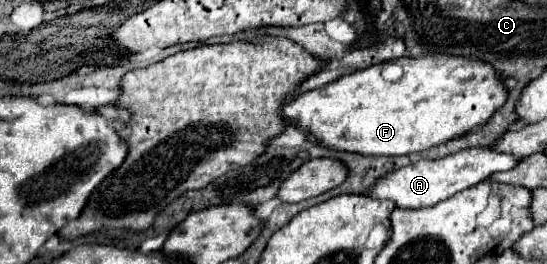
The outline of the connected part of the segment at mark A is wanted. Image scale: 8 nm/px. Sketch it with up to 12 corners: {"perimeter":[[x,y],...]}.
{"perimeter":[[480,149],[394,169],[366,195],[432,207],[508,171],[518,157]]}

